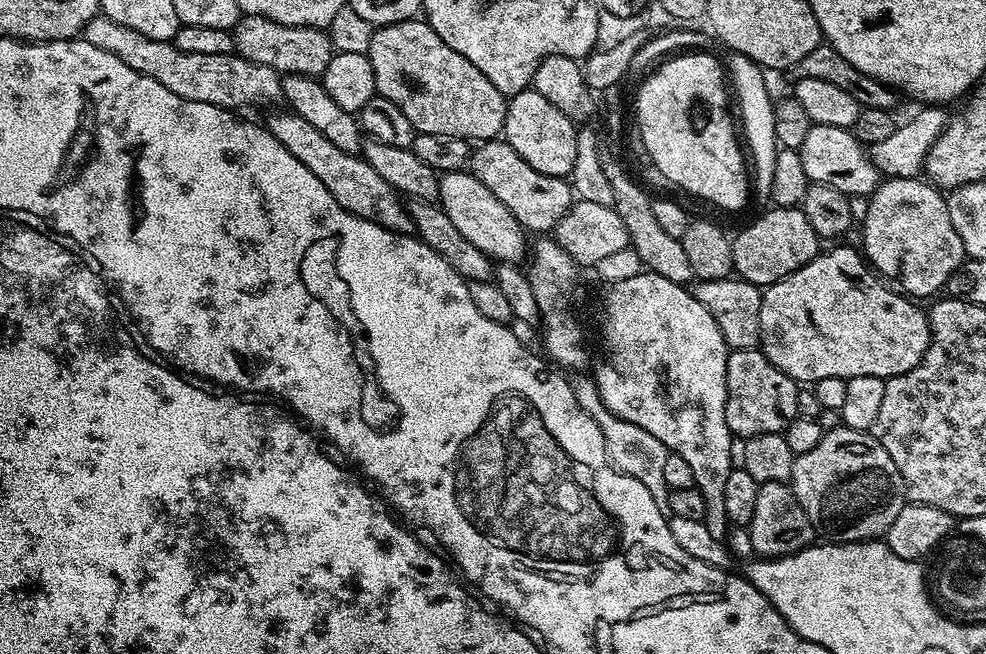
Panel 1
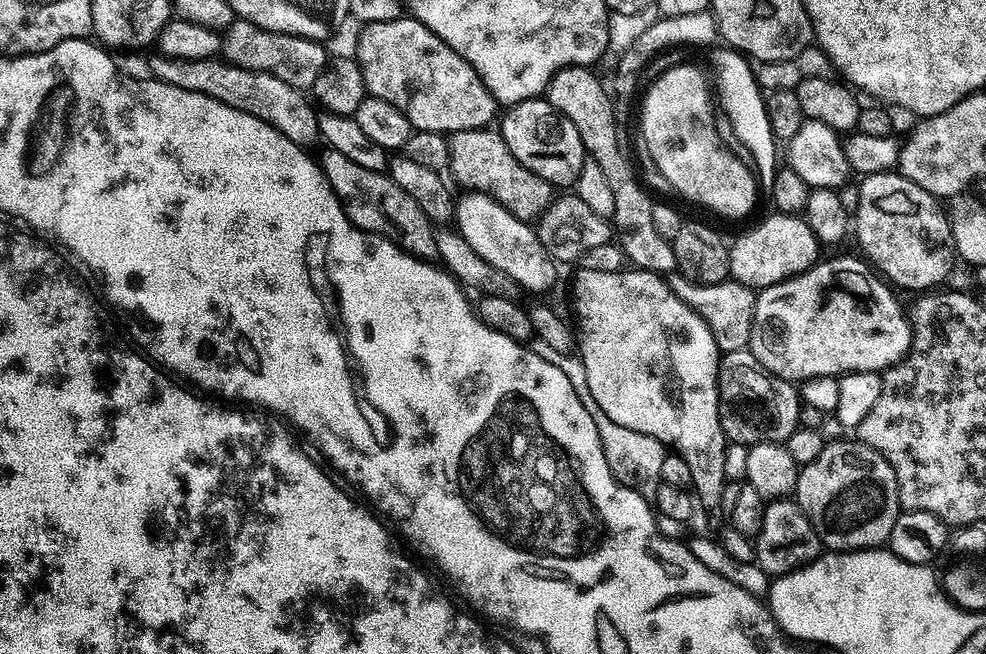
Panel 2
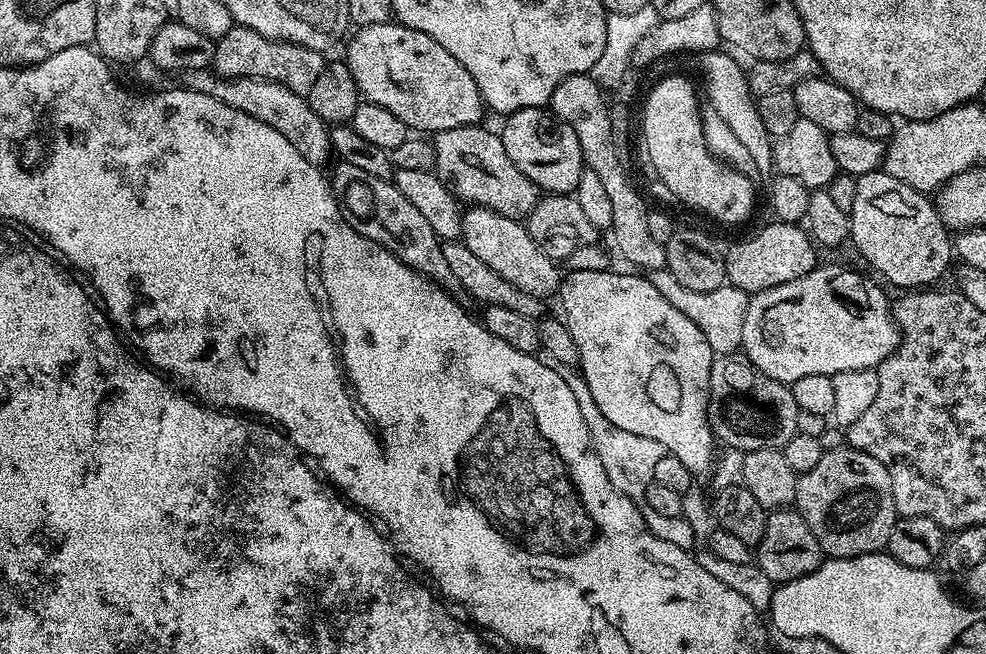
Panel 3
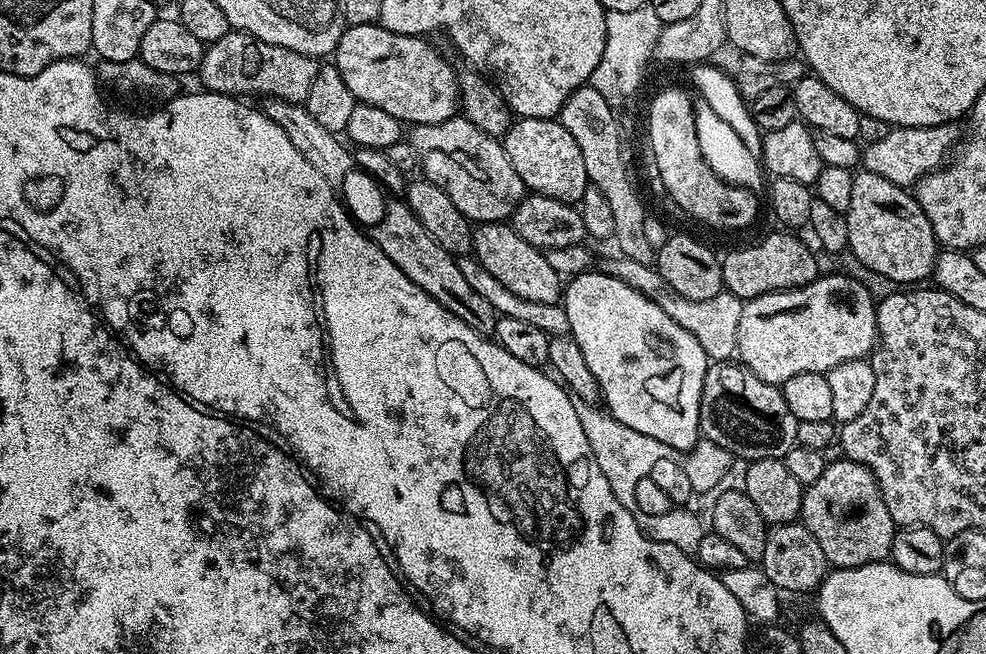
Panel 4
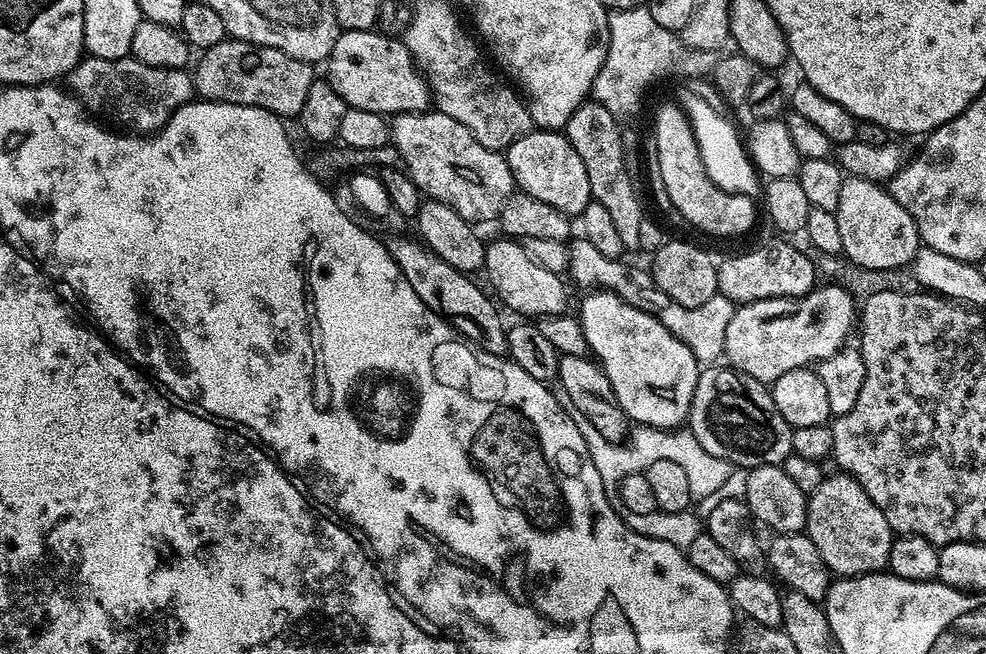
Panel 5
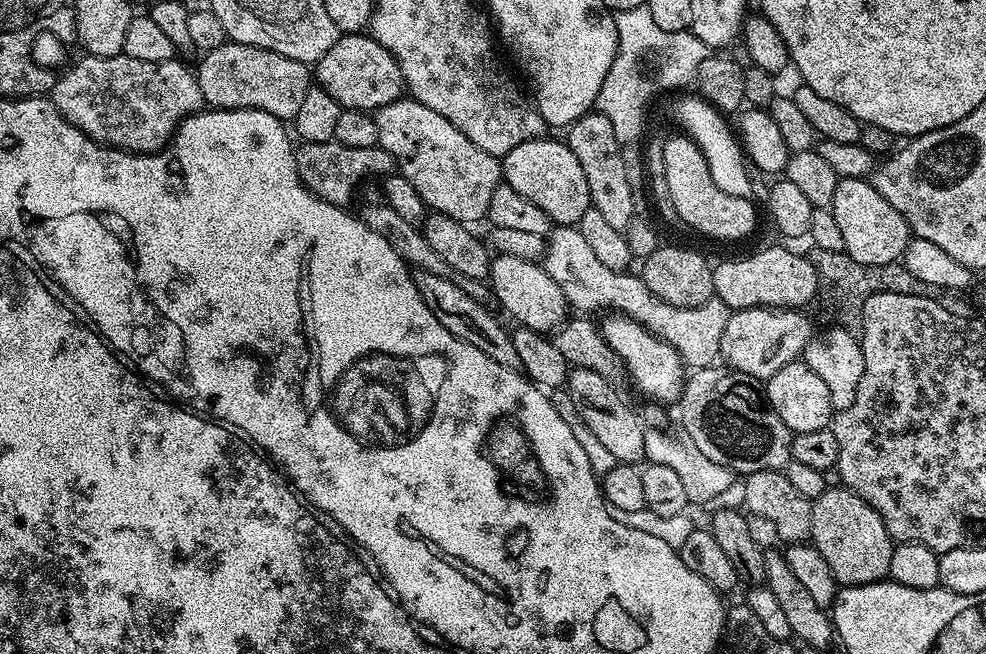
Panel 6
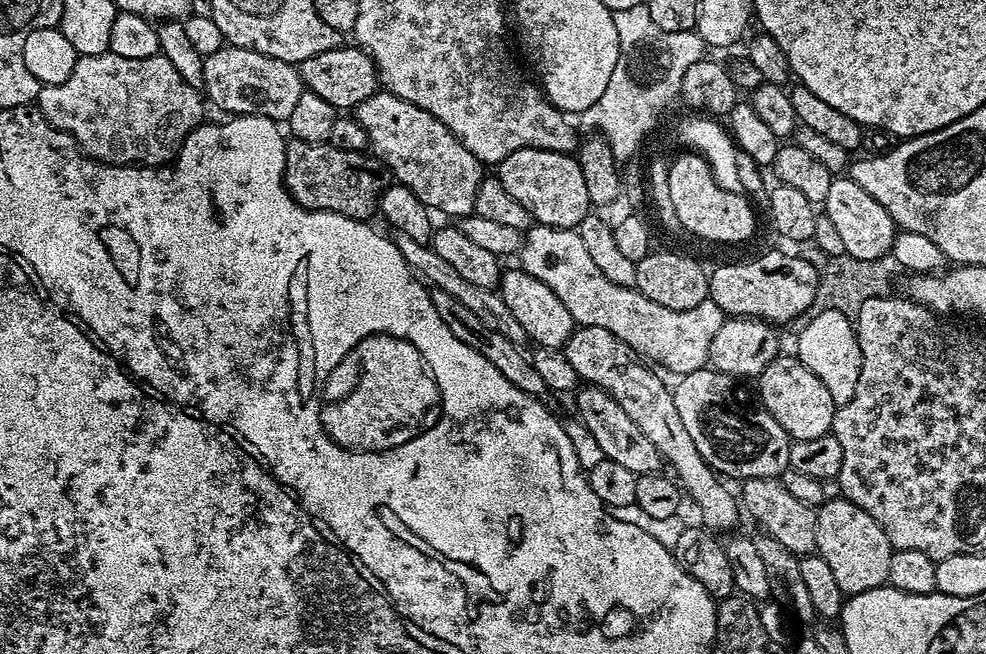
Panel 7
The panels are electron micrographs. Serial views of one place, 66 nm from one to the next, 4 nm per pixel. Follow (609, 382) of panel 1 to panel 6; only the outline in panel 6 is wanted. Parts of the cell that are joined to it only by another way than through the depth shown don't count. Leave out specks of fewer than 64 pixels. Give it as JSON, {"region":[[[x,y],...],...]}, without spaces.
{"region":[[[619,314],[605,316],[608,317],[599,321],[600,333],[616,352],[623,371],[625,373],[628,371],[628,376],[636,383],[637,390],[652,400],[661,400],[664,404],[670,403],[671,400],[672,403],[679,401],[680,394],[684,391],[686,365],[674,350],[674,346],[670,346],[662,338],[643,328],[636,320],[630,320]]]}

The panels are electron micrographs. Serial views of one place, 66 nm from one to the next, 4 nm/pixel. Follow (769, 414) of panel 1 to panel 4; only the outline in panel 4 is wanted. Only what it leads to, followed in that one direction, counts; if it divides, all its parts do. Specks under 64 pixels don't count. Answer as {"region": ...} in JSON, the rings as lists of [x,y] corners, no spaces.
{"region":[[[716,362],[709,367],[702,386],[700,431],[703,439],[716,443],[730,455],[749,462],[762,458],[779,460],[796,447],[798,421],[786,406],[783,391],[762,382],[748,368],[736,362]]]}

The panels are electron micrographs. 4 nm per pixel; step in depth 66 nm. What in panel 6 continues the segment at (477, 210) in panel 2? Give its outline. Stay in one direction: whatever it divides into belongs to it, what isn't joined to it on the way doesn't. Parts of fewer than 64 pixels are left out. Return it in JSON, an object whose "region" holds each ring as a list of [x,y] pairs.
{"region":[[[514,254],[493,255],[490,287],[495,303],[500,303],[521,328],[552,334],[569,319],[568,299],[566,294],[562,294],[562,286],[558,286],[558,282],[554,282],[537,261],[516,258]]]}

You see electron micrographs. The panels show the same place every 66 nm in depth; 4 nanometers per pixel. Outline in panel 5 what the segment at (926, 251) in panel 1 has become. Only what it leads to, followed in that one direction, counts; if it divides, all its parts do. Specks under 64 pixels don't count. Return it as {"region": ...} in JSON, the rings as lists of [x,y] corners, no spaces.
{"region":[[[845,175],[835,211],[842,233],[843,255],[867,270],[907,269],[920,253],[922,241],[914,218],[883,183]]]}

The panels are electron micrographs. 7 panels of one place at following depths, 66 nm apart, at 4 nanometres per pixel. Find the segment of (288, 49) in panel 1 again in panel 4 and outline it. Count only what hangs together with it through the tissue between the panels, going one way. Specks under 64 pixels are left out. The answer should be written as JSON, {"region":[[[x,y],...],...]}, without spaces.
{"region":[[[229,30],[222,38],[218,38],[218,42],[205,47],[198,79],[209,92],[237,98],[248,98],[251,92],[265,92],[263,95],[268,98],[304,104],[319,69],[320,64],[313,57],[286,50],[286,46],[262,42],[249,32]]]}

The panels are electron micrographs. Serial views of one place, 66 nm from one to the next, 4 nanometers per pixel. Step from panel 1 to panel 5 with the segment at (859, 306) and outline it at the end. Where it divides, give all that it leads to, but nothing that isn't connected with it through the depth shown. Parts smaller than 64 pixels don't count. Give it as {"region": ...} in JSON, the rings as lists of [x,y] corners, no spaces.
{"region":[[[838,283],[823,286],[813,288],[805,296],[766,298],[739,305],[726,328],[727,363],[737,372],[771,385],[782,374],[815,365],[845,347],[852,323],[858,320],[857,297]]]}

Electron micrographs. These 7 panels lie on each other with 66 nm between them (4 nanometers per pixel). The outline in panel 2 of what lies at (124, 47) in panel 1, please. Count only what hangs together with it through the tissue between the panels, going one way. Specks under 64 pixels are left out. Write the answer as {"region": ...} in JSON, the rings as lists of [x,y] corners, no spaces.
{"region":[[[153,54],[148,60],[148,68],[153,77],[170,86],[178,86],[182,90],[190,90],[198,94],[206,94],[226,106],[234,106],[234,110],[242,110],[246,114],[254,114],[254,118],[262,118],[274,130],[286,134],[290,142],[308,146],[317,139],[317,111],[312,110],[309,99],[294,86],[286,86],[282,78],[274,78],[274,74],[266,74],[258,70],[246,70],[242,66],[234,66],[223,58],[211,60],[187,60],[186,58],[170,58]]]}

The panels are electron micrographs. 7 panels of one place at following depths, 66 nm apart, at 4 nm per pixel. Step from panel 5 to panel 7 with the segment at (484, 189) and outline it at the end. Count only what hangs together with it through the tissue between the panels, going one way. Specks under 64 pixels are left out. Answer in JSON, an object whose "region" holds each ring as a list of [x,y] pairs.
{"region":[[[378,90],[354,109],[354,119],[366,130],[371,155],[379,159],[388,172],[390,170],[396,175],[393,176],[395,183],[414,190],[428,209],[445,212],[453,218],[475,213],[476,195],[482,179],[480,160],[474,158],[474,154],[470,154],[470,150],[466,150],[466,146],[462,146],[462,142],[458,142],[458,138],[454,138],[454,134],[450,134],[450,130],[446,130],[438,118],[434,118],[434,114],[426,114],[426,110],[414,106],[414,102],[406,102],[393,92]]]}

